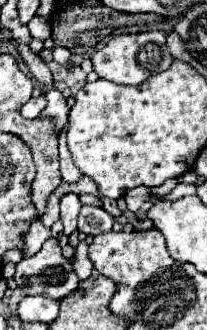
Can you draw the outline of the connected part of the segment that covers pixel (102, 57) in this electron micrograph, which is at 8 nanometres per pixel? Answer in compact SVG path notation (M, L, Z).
M147 31L147 33L135 33L135 35L117 35L99 51L93 53L93 71L107 81L121 83L121 85L139 85L153 73L165 71L173 57L167 51L165 45L165 33L163 31Z

